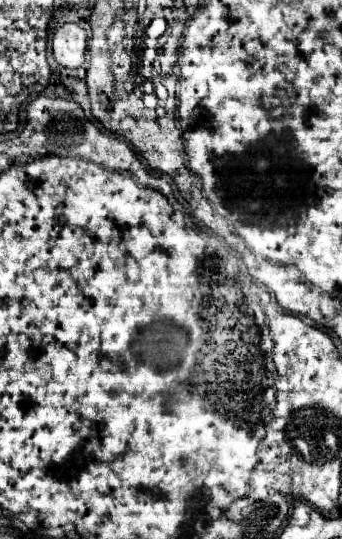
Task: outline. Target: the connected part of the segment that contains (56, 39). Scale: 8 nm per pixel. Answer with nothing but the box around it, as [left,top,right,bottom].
[52,23,86,69]

